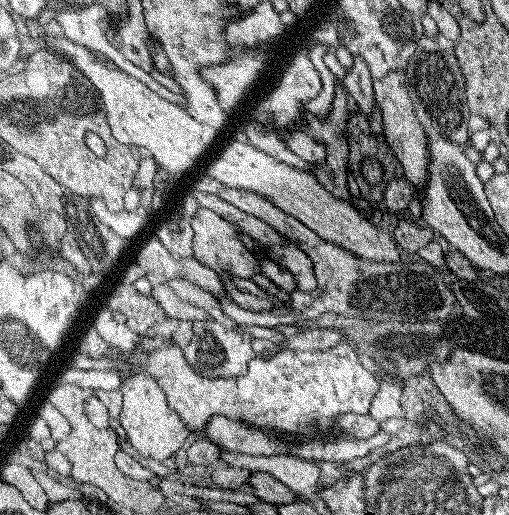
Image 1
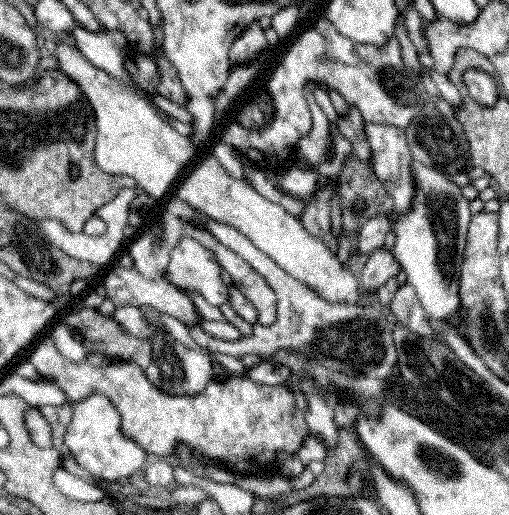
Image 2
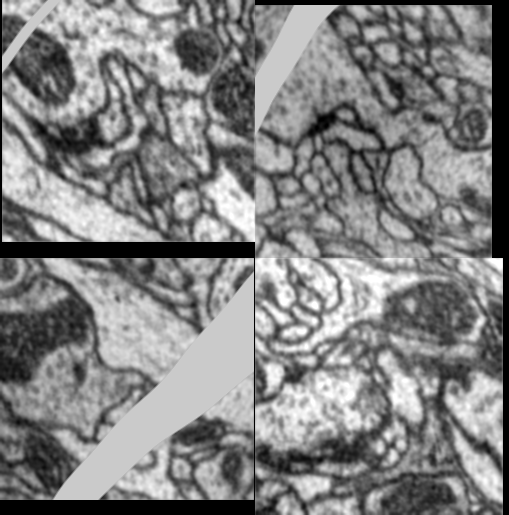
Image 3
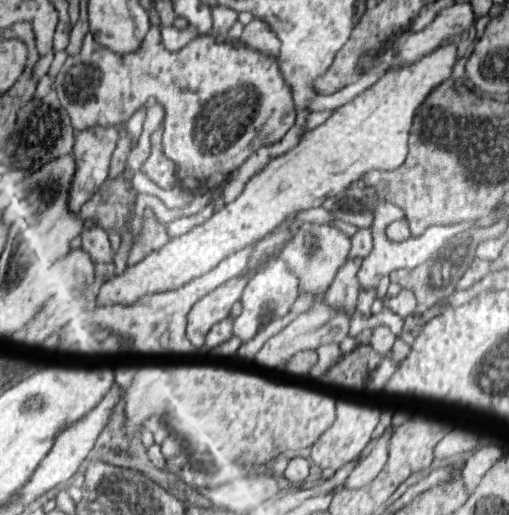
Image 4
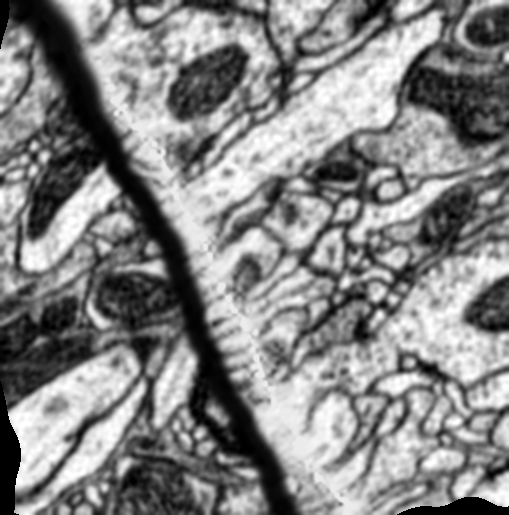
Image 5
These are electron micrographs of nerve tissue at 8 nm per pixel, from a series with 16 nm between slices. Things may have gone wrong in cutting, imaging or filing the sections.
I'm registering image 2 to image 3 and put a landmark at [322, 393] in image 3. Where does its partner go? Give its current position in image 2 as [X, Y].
[248, 406]

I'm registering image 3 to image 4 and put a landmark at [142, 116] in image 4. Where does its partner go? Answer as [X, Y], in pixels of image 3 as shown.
[130, 74]

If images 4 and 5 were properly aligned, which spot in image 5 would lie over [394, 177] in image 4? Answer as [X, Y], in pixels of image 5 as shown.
[384, 138]

